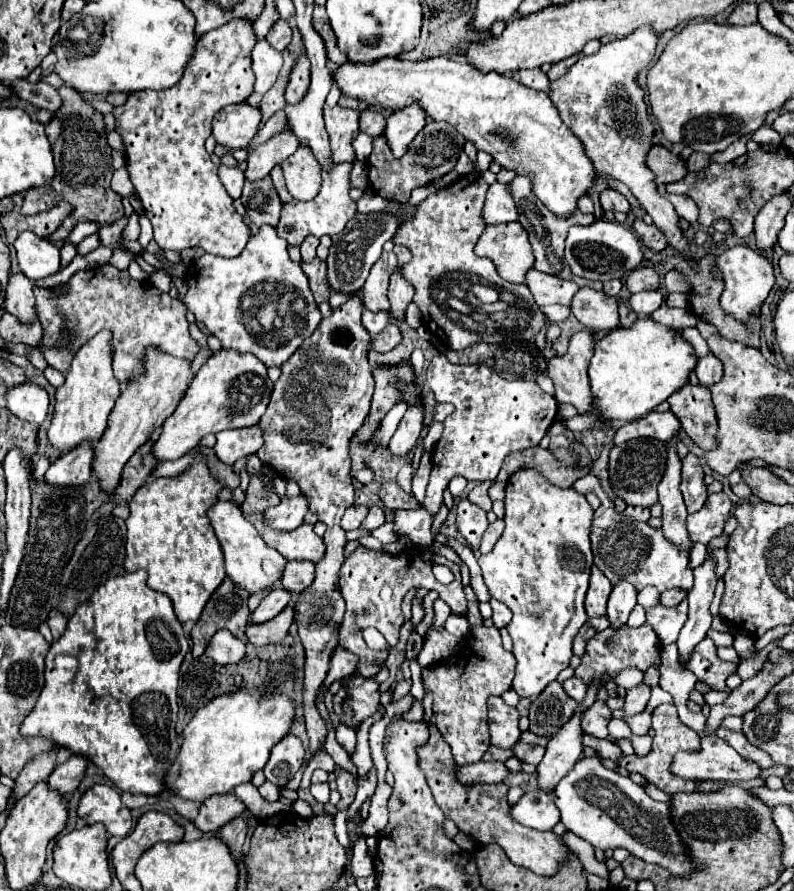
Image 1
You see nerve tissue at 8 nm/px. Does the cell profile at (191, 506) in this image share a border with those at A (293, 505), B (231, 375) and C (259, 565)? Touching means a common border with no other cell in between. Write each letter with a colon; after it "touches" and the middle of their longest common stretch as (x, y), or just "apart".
A: apart
B: touches (203, 437)
C: touches (217, 538)

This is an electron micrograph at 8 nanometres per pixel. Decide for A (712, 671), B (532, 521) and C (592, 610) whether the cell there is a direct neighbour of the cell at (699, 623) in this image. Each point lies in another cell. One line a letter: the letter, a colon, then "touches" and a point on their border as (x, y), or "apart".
A: touches (693, 651)
B: apart
C: apart

